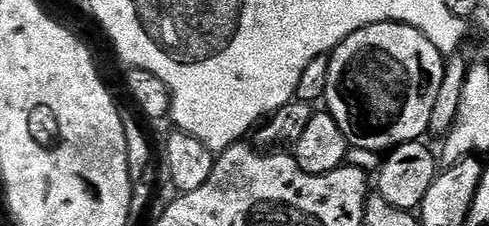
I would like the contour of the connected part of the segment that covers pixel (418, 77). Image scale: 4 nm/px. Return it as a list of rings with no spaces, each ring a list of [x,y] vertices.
[[[383,21],[382,23],[367,25],[351,33],[340,46],[332,50],[328,57],[326,91],[324,92],[322,101],[323,104],[328,104],[325,105],[326,112],[332,116],[334,123],[338,123],[338,128],[342,131],[342,135],[346,135],[349,146],[362,147],[366,151],[374,151],[375,153],[383,154],[385,151],[395,149],[398,145],[405,145],[411,141],[421,140],[421,138],[428,133],[430,111],[434,111],[434,99],[438,99],[438,87],[442,87],[445,64],[445,54],[440,53],[438,47],[434,47],[434,43],[430,43],[430,39],[426,39],[426,35],[422,35],[422,31],[418,31],[414,27],[400,25],[397,21]]]

